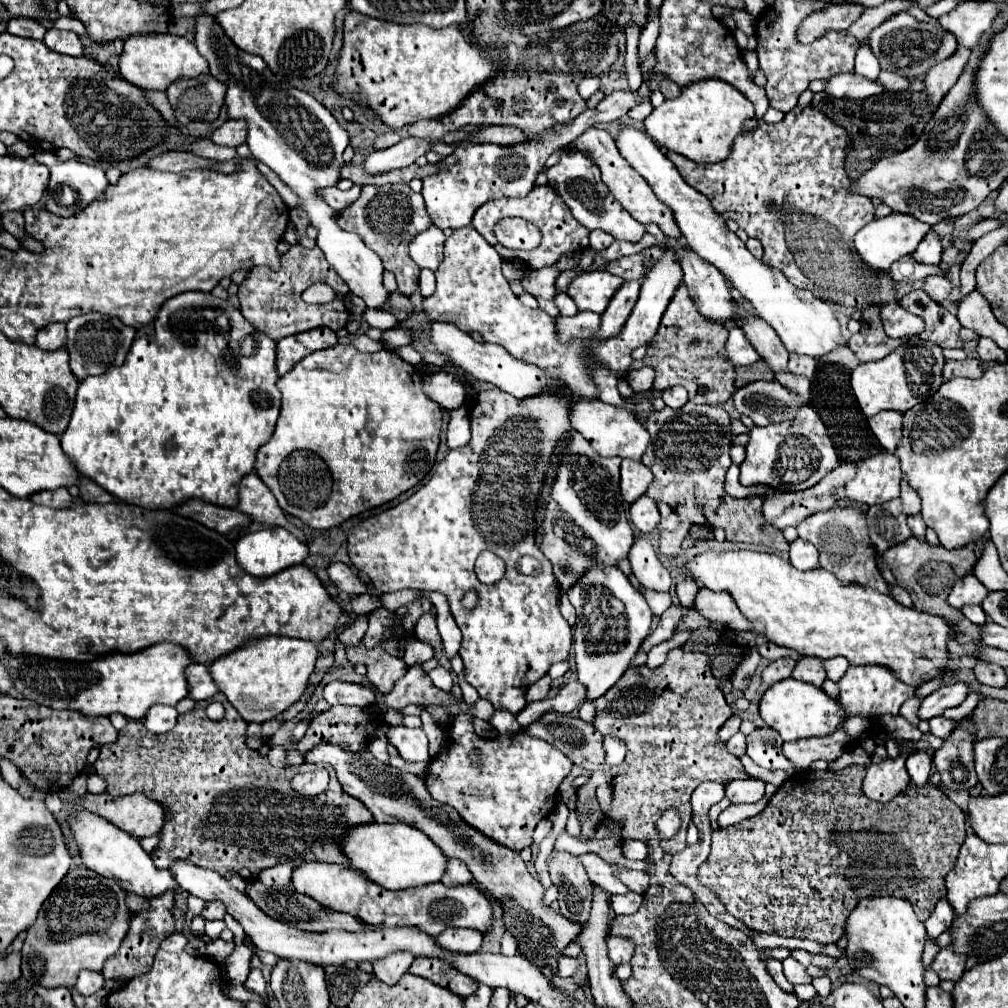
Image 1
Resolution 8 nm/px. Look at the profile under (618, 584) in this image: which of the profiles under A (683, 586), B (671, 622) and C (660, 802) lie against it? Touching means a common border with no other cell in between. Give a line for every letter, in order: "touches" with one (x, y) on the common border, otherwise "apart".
A: apart
B: touches (644, 640)
C: touches (613, 685)

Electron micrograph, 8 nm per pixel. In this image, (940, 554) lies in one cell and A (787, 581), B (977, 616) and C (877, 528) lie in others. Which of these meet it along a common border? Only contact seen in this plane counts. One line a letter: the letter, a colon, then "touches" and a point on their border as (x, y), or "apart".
A: touches (939, 616)
B: touches (968, 618)
C: touches (897, 544)

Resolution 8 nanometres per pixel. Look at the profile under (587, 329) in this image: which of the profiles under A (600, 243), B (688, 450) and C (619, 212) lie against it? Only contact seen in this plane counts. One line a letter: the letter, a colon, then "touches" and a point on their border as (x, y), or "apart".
A: apart
B: apart
C: apart

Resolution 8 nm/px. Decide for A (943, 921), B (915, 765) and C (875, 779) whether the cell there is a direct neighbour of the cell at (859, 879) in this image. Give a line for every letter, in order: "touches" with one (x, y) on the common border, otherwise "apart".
A: touches (934, 908)
B: touches (920, 785)
C: touches (876, 800)

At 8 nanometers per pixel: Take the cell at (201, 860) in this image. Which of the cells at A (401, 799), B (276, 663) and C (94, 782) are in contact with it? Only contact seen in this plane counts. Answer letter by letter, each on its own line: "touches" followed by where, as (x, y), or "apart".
A: touches (347, 792)
B: touches (233, 707)
C: touches (103, 780)

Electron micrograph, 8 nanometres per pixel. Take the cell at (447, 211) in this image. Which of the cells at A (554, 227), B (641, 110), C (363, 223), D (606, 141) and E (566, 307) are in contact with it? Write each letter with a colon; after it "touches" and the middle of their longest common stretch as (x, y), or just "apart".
A: touches (498, 199)
B: touches (635, 105)
C: touches (426, 208)
D: touches (580, 134)
E: apart

